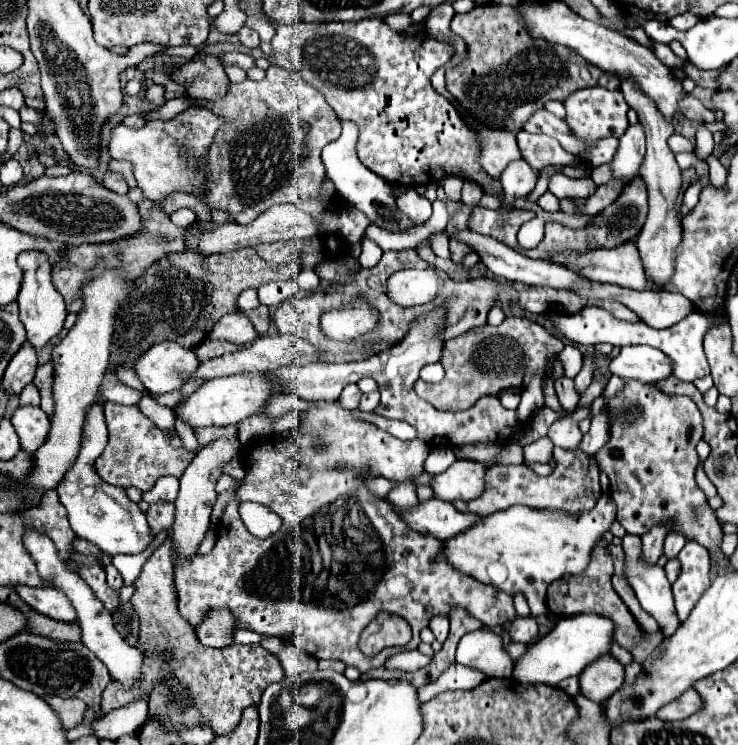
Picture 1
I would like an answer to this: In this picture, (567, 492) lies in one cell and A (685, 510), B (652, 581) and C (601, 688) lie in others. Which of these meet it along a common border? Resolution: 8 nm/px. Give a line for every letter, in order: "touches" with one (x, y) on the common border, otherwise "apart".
A: touches (596, 462)
B: apart
C: apart

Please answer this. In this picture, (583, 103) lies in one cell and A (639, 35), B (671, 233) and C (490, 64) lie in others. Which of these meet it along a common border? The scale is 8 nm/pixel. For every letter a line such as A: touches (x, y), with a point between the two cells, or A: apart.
A: apart
B: touches (624, 98)
C: touches (590, 87)

